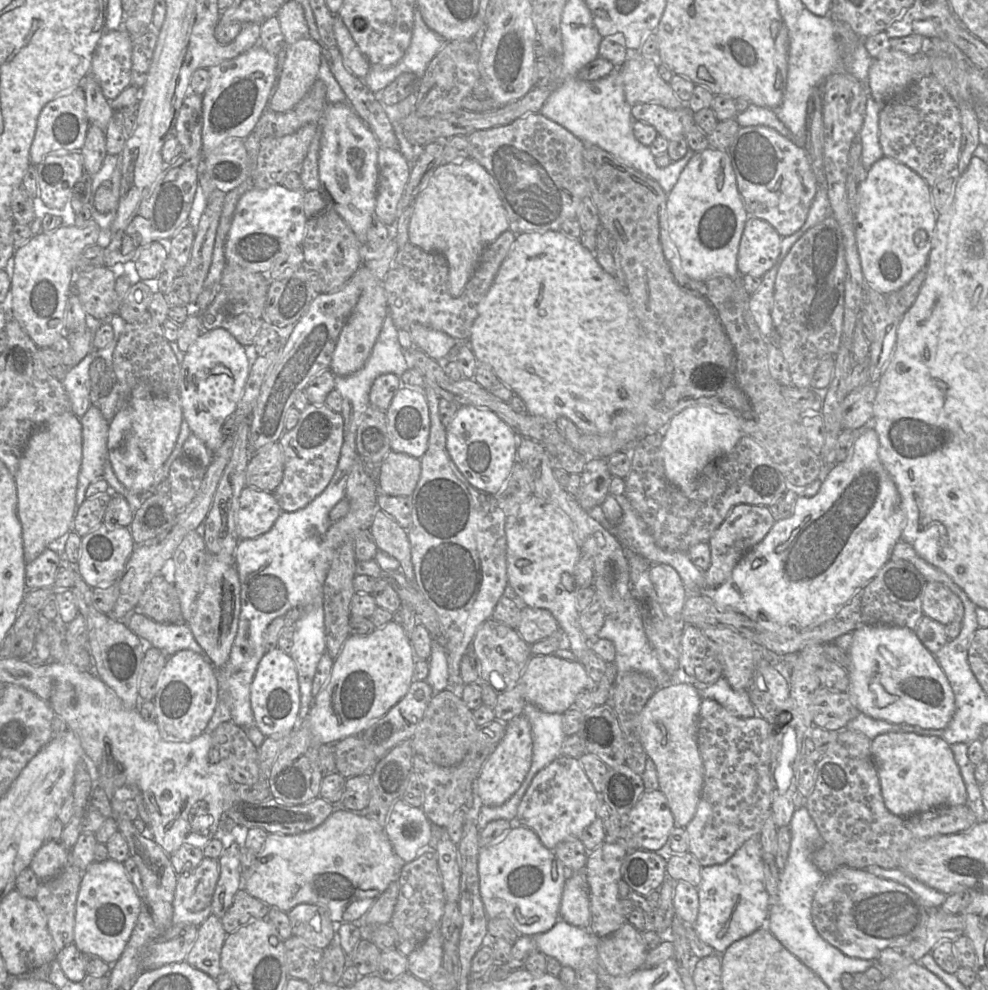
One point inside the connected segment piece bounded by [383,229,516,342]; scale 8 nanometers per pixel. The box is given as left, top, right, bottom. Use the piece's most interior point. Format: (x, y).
(416, 286)

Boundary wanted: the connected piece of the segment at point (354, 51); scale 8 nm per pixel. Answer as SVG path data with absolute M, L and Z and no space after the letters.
M334 15L333 31L344 66L354 76L363 79L368 73L371 64L360 52L351 34L338 15Z

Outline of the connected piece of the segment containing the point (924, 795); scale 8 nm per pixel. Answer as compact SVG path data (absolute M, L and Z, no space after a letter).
M907 732L880 734L871 741L871 753L876 764L881 793L886 808L894 815L908 817L941 806L961 806L968 803L968 795L951 746L937 736Z

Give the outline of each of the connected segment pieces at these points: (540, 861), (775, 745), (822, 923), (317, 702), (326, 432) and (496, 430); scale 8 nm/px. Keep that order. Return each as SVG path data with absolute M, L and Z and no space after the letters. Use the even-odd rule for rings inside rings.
M515 824L502 839L480 848L478 872L488 919L506 918L520 935L533 937L550 930L560 918L560 902L569 871L530 828ZM555 866L557 879L552 877Z
M702 699L698 744L704 766L704 786L692 821L685 827L689 837L688 852L702 867L725 863L750 838L759 837L769 813L774 790L774 771L782 748L783 733L761 716L741 718L713 699Z
M840 866L825 875L814 894L811 915L816 930L827 942L849 957L874 960L876 964L876 959L882 950L908 945L923 934L931 909L925 906L911 889L898 882L880 878L865 869Z
M392 620L368 635L351 634L334 660L331 676L323 689L314 697L305 724L321 744L334 745L349 737L360 736L373 722L383 717L408 692L412 684L417 658L410 637L403 626Z
M310 403L301 412L296 426L284 431L278 441L284 453L284 474L273 492L282 511L302 509L324 491L335 473L343 440L344 419L326 404Z
M460 406L446 427L446 449L465 479L476 489L496 494L504 486L517 458L519 437L494 412Z

